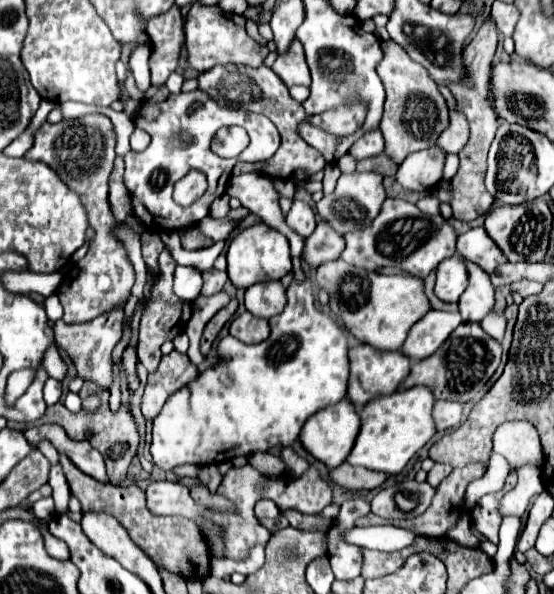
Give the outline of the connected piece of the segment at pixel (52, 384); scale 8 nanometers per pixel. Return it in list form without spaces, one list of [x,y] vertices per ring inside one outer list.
[[[48,378],[46,386],[43,388],[43,398],[47,406],[56,404],[60,400],[60,396],[62,396],[62,384],[54,378]]]

